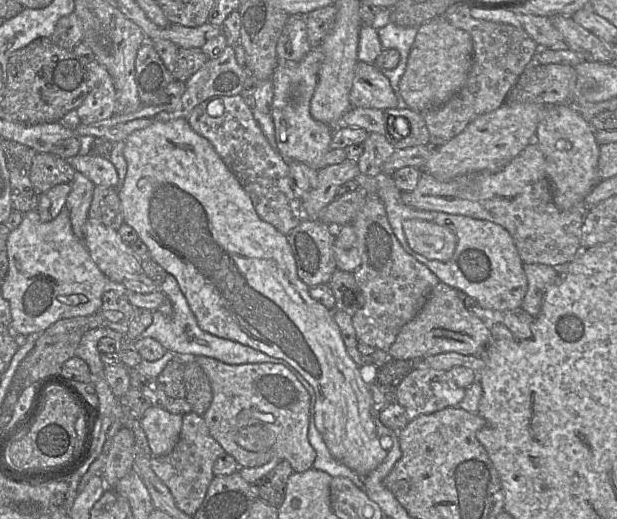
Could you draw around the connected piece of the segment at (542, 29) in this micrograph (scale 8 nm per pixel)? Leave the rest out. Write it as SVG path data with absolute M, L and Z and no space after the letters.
M521 16L523 30L542 49L567 49L563 37L551 21L551 17Z

